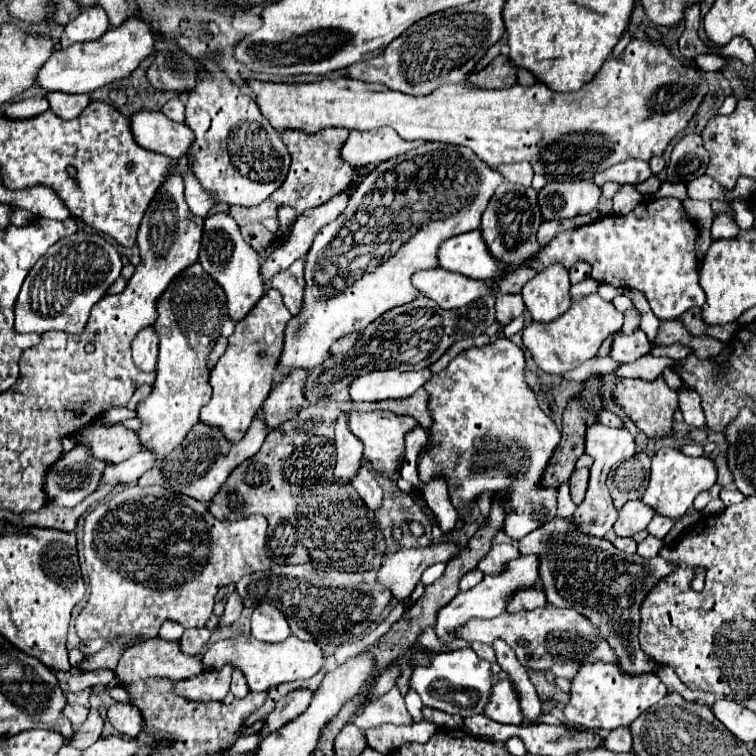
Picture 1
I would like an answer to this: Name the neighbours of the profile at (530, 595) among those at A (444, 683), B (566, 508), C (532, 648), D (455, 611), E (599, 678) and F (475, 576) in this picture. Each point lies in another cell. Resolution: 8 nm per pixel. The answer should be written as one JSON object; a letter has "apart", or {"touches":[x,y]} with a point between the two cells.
{"A":"apart","B":"apart","C":{"touches":[526,609]},"D":{"touches":[517,590]},"E":"apart","F":"apart"}

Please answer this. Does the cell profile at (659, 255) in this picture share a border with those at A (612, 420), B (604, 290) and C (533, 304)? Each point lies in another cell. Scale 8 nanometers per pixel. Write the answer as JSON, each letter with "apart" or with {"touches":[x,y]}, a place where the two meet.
{"A":"apart","B":{"touches":[612,285]},"C":{"touches":[551,264]}}

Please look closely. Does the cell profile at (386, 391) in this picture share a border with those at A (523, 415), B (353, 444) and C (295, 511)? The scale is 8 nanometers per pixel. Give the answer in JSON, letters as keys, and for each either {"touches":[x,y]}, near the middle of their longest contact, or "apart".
{"A":{"touches":[426,379]},"B":"apart","C":{"touches":[387,398]}}

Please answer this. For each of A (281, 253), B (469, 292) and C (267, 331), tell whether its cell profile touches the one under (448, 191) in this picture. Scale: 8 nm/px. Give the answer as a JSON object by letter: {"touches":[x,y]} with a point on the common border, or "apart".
{"A":{"touches":[325,226]},"B":{"touches":[416,271]},"C":{"touches":[282,349]}}

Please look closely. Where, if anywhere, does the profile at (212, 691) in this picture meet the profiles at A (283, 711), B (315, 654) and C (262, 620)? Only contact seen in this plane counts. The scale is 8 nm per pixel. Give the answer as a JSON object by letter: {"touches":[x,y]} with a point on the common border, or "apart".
{"A":"apart","B":{"touches":[221,668]},"C":"apart"}

